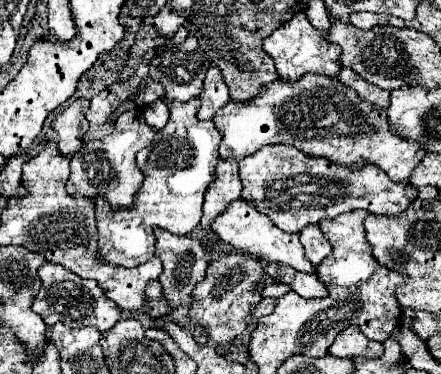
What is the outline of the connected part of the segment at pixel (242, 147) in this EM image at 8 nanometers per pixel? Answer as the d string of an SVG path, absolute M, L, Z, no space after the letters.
M307 74L297 82L275 80L273 84L263 88L263 92L255 100L243 104L229 102L225 108L219 108L213 122L223 134L219 146L221 158L215 168L215 182L205 192L201 228L203 244L213 246L215 252L219 252L219 238L211 232L211 220L219 216L219 212L225 212L227 204L239 200L239 162L245 156L261 150L265 144L289 144L299 148L307 156L327 158L333 164L345 166L349 170L373 164L385 170L387 176L395 182L405 182L411 170L425 156L425 150L417 142L403 140L401 136L389 132L385 110L373 108L369 102L359 100L357 92L353 92L339 80L319 74Z

